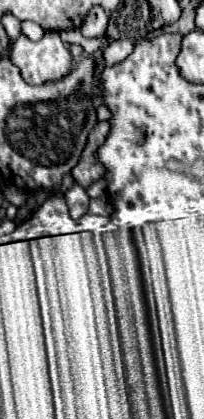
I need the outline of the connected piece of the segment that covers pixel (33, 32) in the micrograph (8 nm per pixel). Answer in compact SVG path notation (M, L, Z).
M29 20L21 22L21 32L23 32L27 38L31 38L31 40L39 40L39 38L45 34L45 32L43 32L43 28L41 28L39 24L29 22Z

